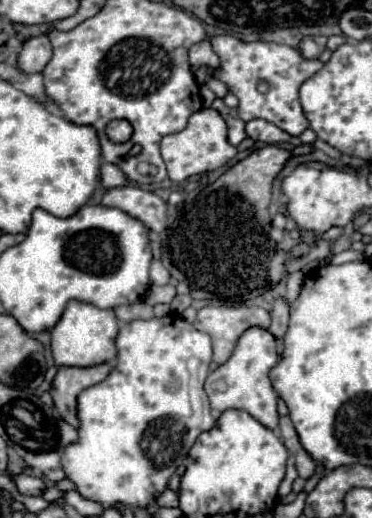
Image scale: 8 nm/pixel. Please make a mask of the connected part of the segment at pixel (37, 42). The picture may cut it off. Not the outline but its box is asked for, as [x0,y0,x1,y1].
[17,34,51,74]

